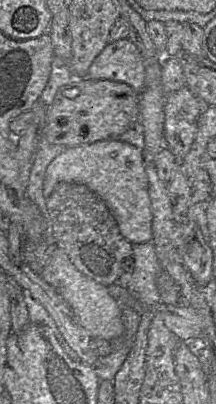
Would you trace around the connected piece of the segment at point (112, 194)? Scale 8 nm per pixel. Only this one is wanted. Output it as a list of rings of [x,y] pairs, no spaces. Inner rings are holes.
[[[116,138],[65,148],[46,169],[44,197],[60,182],[84,184],[98,195],[114,216],[122,236],[131,244],[152,241],[152,212],[142,150]]]

